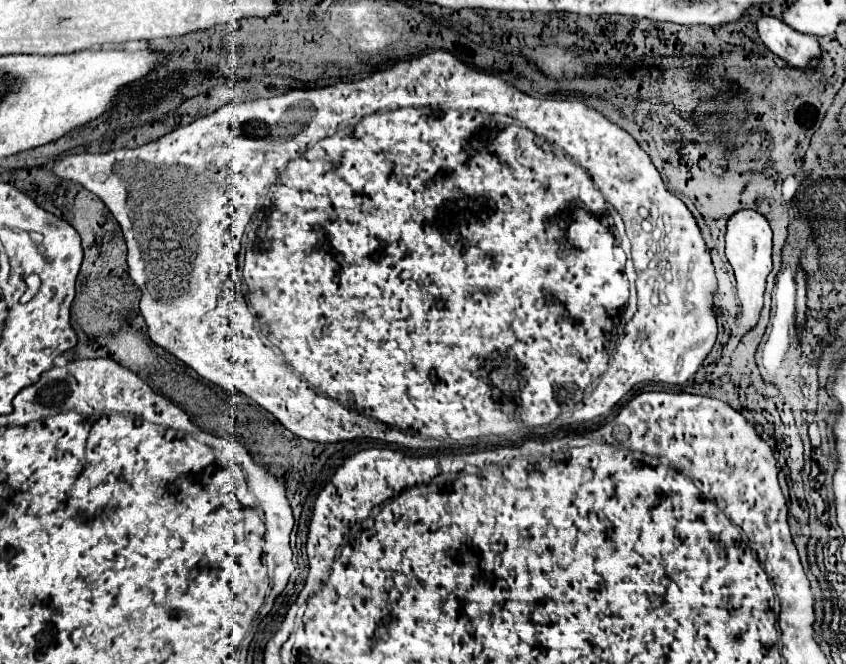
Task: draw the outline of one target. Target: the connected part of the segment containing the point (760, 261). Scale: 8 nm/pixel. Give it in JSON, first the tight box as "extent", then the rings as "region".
{"extent":[727,211,771,331],"region":[[[739,211],[727,223],[727,259],[735,271],[737,279],[737,325],[743,331],[751,331],[763,307],[763,291],[765,291],[765,277],[771,271],[771,229],[769,221],[759,215],[757,211]]]}

